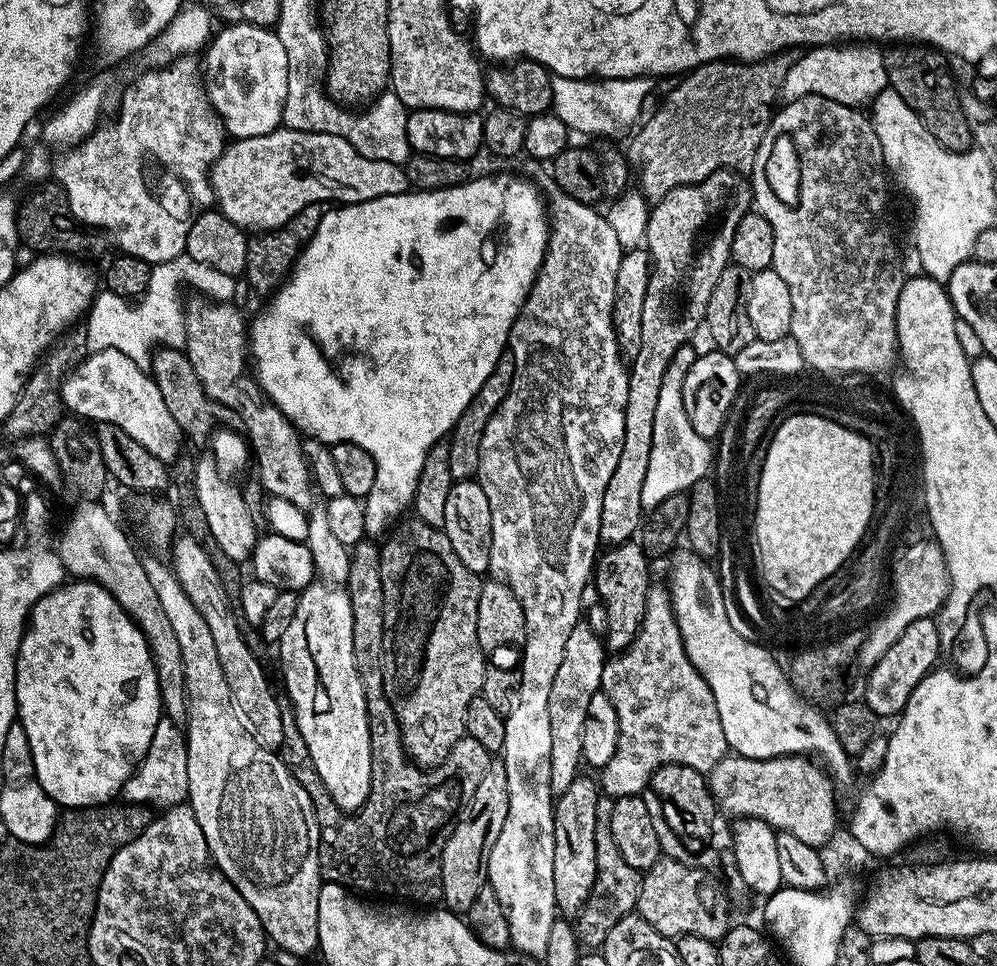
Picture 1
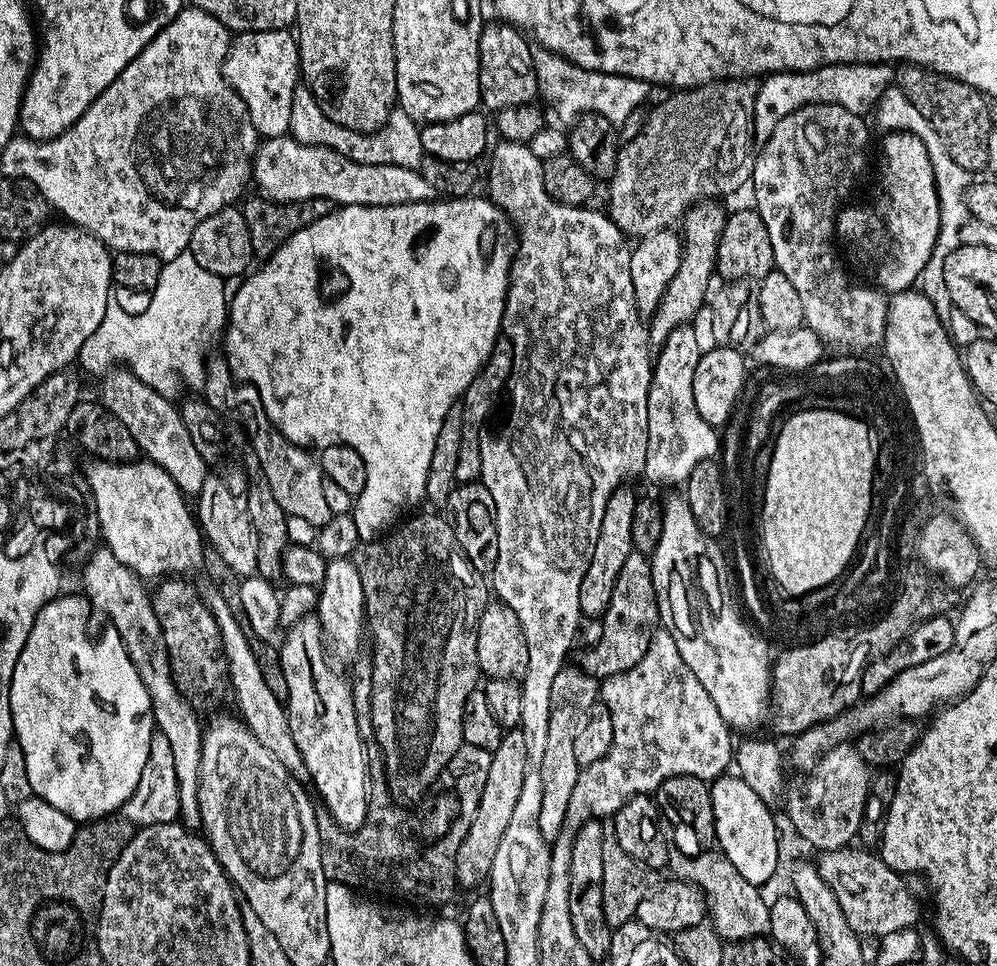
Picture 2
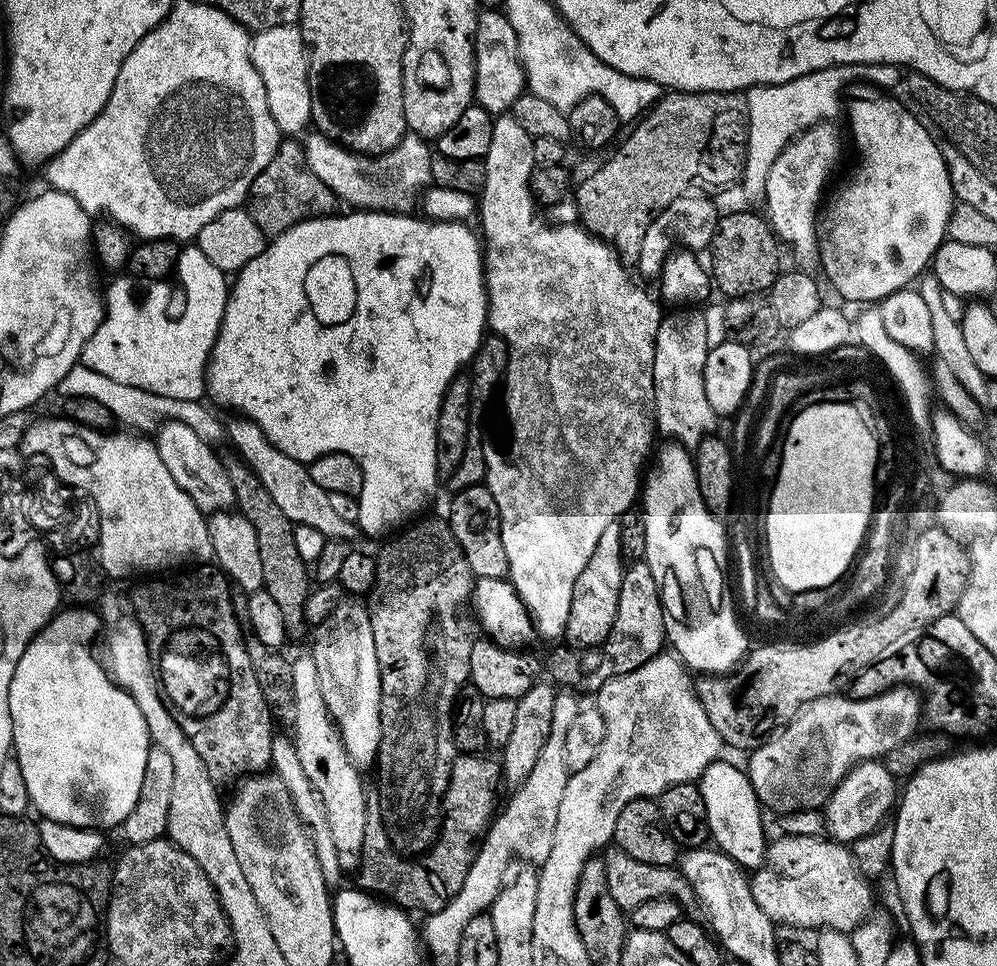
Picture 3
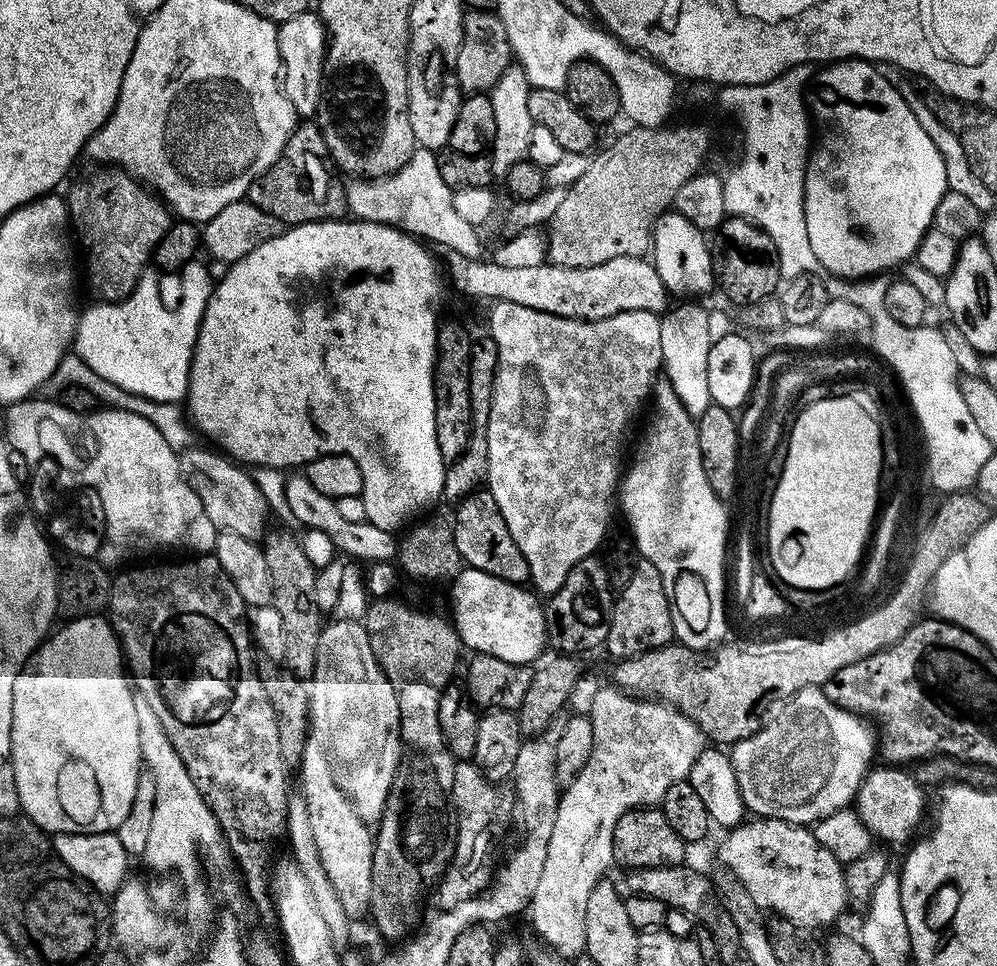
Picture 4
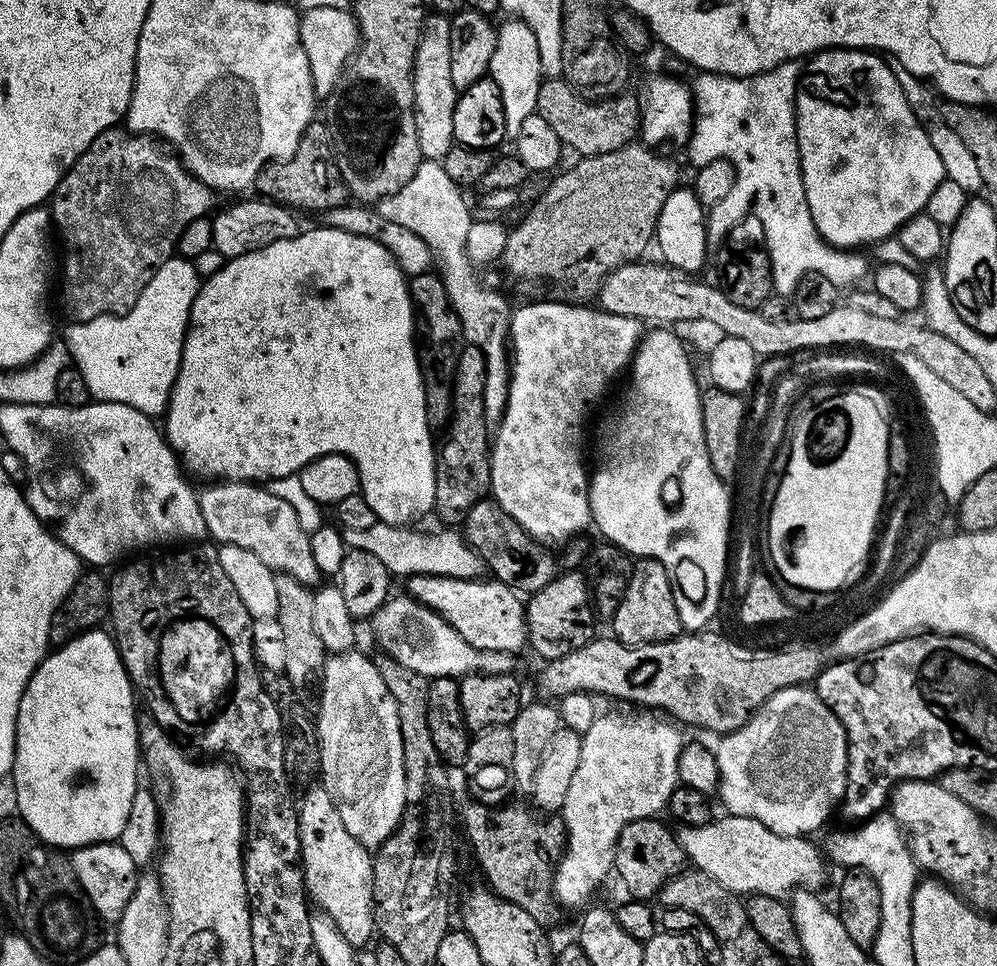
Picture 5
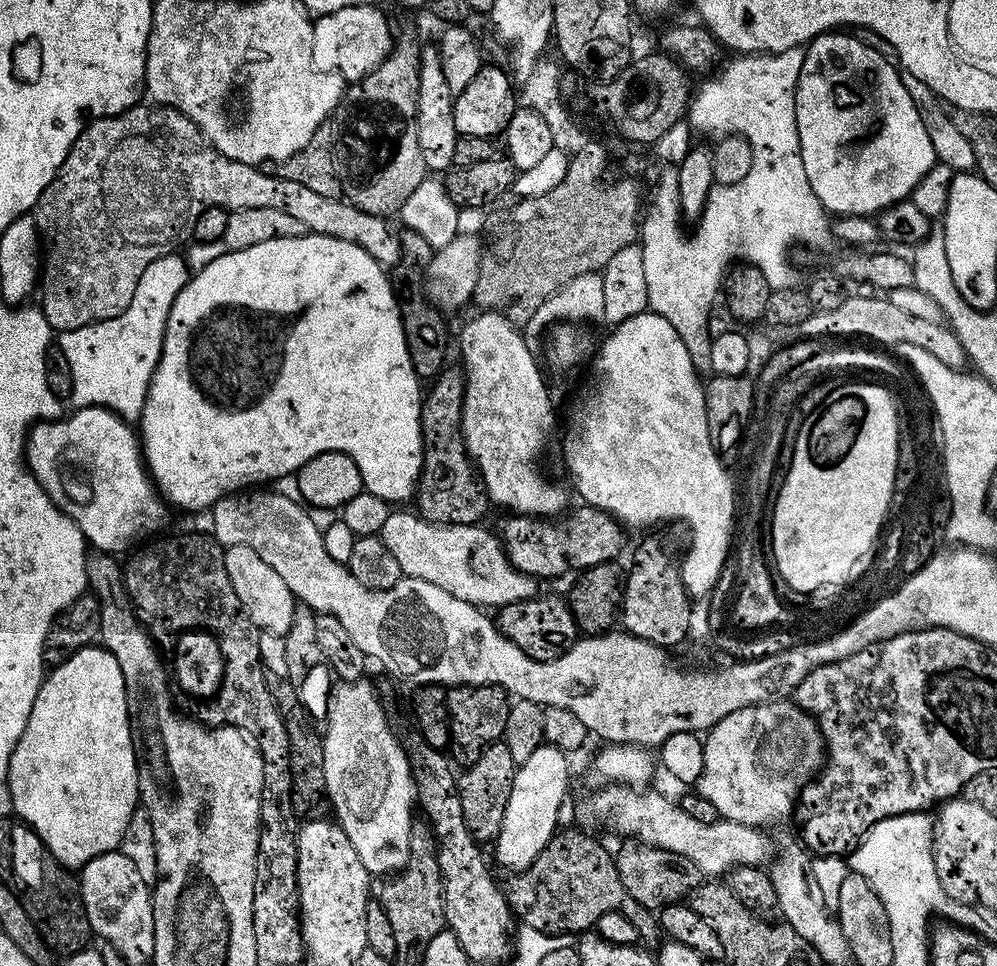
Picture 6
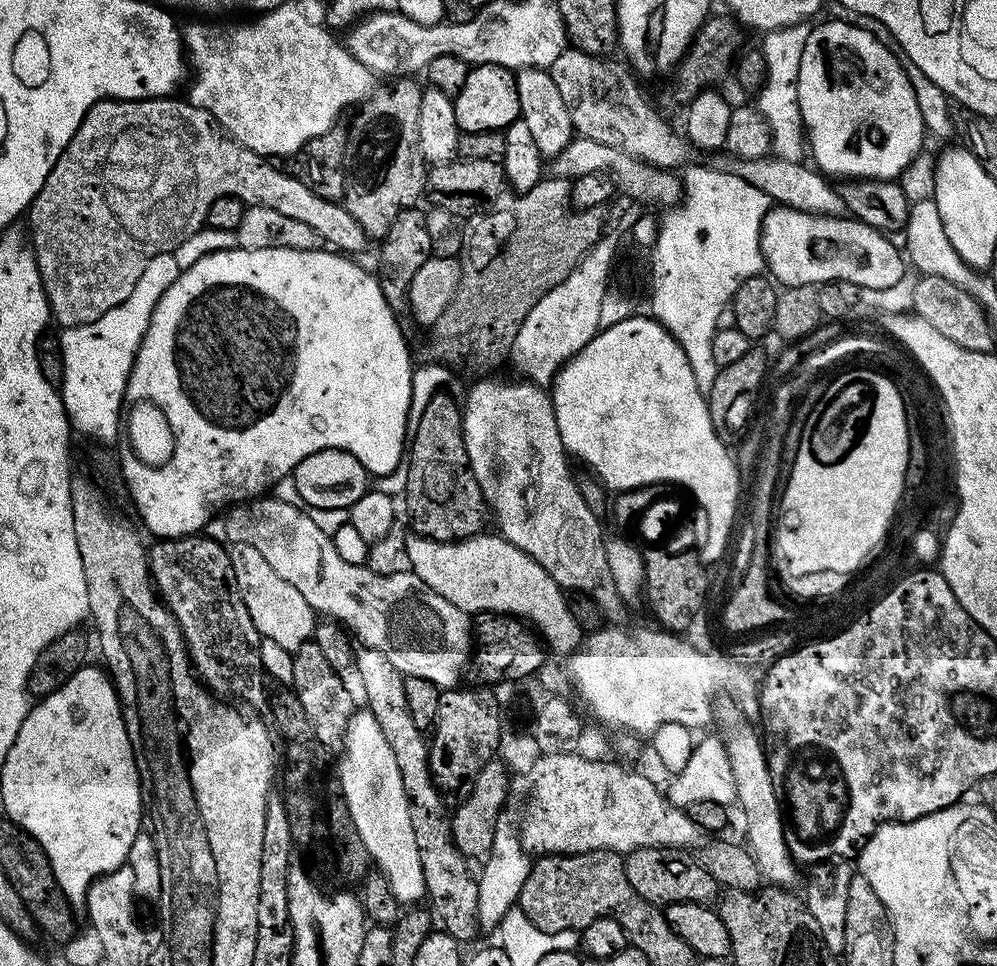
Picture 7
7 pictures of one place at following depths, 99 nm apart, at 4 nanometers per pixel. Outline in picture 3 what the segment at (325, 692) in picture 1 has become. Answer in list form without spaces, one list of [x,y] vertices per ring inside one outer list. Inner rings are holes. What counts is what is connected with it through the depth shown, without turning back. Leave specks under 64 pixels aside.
[[[304,654],[292,660],[292,677],[294,722],[290,726],[290,732],[298,750],[298,759],[306,769],[310,782],[314,782],[322,798],[322,806],[326,806],[326,819],[330,822],[330,835],[334,837],[334,846],[340,855],[341,869],[355,869],[366,834],[370,803],[369,797],[364,797],[361,769],[346,754],[346,746],[326,706],[326,698],[322,698],[322,690],[318,684],[318,666],[311,654]]]

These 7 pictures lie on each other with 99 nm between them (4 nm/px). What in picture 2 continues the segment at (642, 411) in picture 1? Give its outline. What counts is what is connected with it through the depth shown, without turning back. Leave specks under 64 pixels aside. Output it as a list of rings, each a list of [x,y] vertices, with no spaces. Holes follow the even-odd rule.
[[[704,198],[693,204],[682,217],[684,232],[682,231],[680,265],[674,278],[662,294],[662,302],[656,307],[655,312],[651,313],[650,323],[647,325],[648,339],[653,345],[661,346],[664,344],[667,336],[675,327],[680,327],[683,324],[691,325],[697,310],[705,307],[706,297],[709,295],[708,283],[711,282],[712,276],[714,280],[716,251],[726,219],[725,209],[720,209],[714,201],[708,199]],[[621,486],[614,494],[610,494],[606,502],[606,510],[602,510],[602,526],[598,534],[598,542],[594,546],[590,566],[586,566],[586,574],[582,578],[582,590],[578,594],[581,617],[603,617],[604,611],[610,606],[610,594],[614,594],[614,582],[626,558],[630,558],[634,550],[630,529],[634,526],[634,506],[637,499],[637,493],[632,493],[628,486]]]

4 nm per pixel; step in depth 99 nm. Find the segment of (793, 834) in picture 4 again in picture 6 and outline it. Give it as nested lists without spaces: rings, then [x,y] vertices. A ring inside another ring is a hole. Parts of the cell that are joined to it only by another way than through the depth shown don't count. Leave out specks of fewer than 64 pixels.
[[[609,783],[607,786],[604,786],[604,789],[601,792],[596,792],[592,796],[592,812],[596,815],[596,820],[600,824],[605,824],[608,828],[613,828],[616,832],[621,832],[621,837],[624,838],[635,838],[639,843],[642,844],[652,844],[656,848],[661,848],[662,850],[670,850],[674,854],[682,854],[682,858],[690,858],[690,862],[694,862],[694,866],[698,866],[698,870],[708,878],[720,878],[724,875],[731,873],[733,868],[738,866],[754,866],[755,868],[767,865],[769,861],[773,859],[774,856],[774,844],[770,839],[770,836],[767,836],[764,833],[764,830],[761,830],[759,827],[753,826],[751,824],[739,824],[733,820],[719,819],[714,822],[697,822],[695,818],[690,818],[690,814],[686,814],[686,810],[682,810],[679,806],[679,803],[675,799],[671,800],[668,796],[663,796],[660,792],[644,792],[648,790],[641,790],[636,786],[629,786],[627,784],[613,784]]]

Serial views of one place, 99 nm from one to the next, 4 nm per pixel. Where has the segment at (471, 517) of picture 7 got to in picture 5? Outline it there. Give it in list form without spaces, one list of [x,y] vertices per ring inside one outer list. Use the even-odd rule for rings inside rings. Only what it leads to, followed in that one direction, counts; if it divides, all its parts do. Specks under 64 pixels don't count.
[[[465,343],[462,354],[458,354],[458,366],[454,374],[452,386],[452,418],[446,429],[444,441],[439,441],[436,448],[436,489],[434,498],[435,515],[445,520],[445,525],[452,526],[455,522],[463,521],[464,515],[470,511],[478,501],[489,495],[492,483],[490,482],[490,428],[484,419],[484,390],[486,388],[486,358],[478,346]]]

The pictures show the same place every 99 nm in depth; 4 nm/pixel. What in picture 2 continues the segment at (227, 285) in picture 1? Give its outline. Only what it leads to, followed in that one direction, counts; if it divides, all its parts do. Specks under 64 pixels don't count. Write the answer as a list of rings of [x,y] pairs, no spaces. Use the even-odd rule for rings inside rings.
[[[191,252],[178,254],[161,267],[158,286],[150,294],[149,300],[152,301],[137,316],[131,316],[116,298],[109,299],[106,318],[102,318],[98,330],[94,330],[94,334],[90,334],[82,346],[78,357],[79,367],[84,367],[88,372],[104,374],[117,366],[123,366],[139,380],[146,382],[146,386],[171,401],[177,399],[176,395],[183,388],[203,389],[210,359],[208,347],[215,336],[217,339],[218,334],[223,333],[228,319],[230,300],[226,292],[224,296],[224,284],[221,277],[210,274],[210,270],[202,270],[202,266],[194,262]]]

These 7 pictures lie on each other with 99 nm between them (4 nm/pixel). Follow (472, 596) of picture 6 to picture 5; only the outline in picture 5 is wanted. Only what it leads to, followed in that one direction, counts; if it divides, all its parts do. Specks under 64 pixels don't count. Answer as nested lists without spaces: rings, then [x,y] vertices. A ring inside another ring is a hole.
[[[378,522],[374,526],[369,526],[367,530],[343,529],[344,543],[348,548],[366,550],[366,554],[374,554],[374,558],[379,558],[382,566],[386,566],[386,570],[394,578],[430,575],[477,579],[485,575],[484,559],[468,545],[459,531],[415,532],[416,530],[412,526]]]

